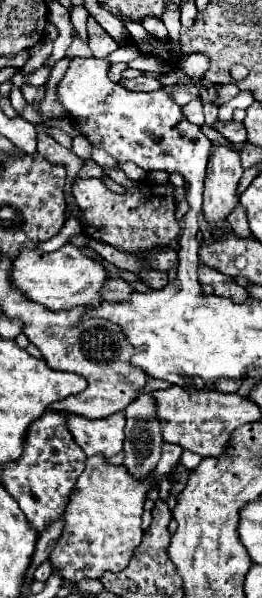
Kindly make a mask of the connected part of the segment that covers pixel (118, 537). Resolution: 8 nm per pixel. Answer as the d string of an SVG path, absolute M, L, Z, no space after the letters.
M165 442L157 468L141 480L133 478L123 464L109 464L105 456L87 458L87 466L71 492L71 504L65 510L65 530L51 552L51 562L61 570L65 580L101 578L105 572L121 572L129 564L143 536L141 514L147 492L159 486L159 480L177 466L181 454L181 446Z

